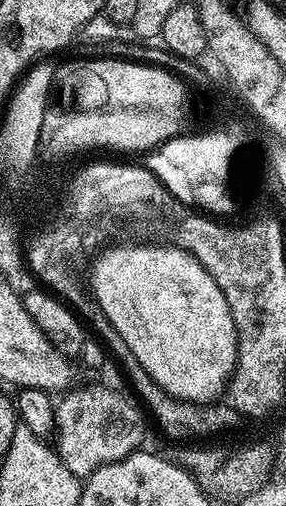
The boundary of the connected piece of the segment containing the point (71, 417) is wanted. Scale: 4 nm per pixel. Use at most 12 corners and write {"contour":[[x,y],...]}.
{"contour":[[102,384],[55,405],[56,450],[80,480],[143,445],[143,411]]}

